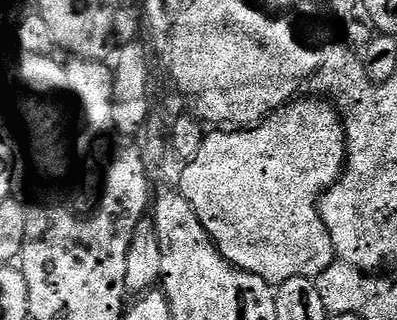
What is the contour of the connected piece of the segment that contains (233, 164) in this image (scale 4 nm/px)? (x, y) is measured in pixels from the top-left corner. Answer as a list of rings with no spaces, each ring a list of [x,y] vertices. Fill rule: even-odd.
[[[311,96],[289,101],[255,127],[209,132],[198,155],[187,162],[178,190],[186,203],[194,207],[198,223],[202,223],[216,250],[235,269],[258,275],[258,279],[273,287],[299,277],[318,279],[336,258],[332,236],[326,231],[320,214],[320,198],[344,174],[348,144],[344,123],[335,105],[327,99]]]

